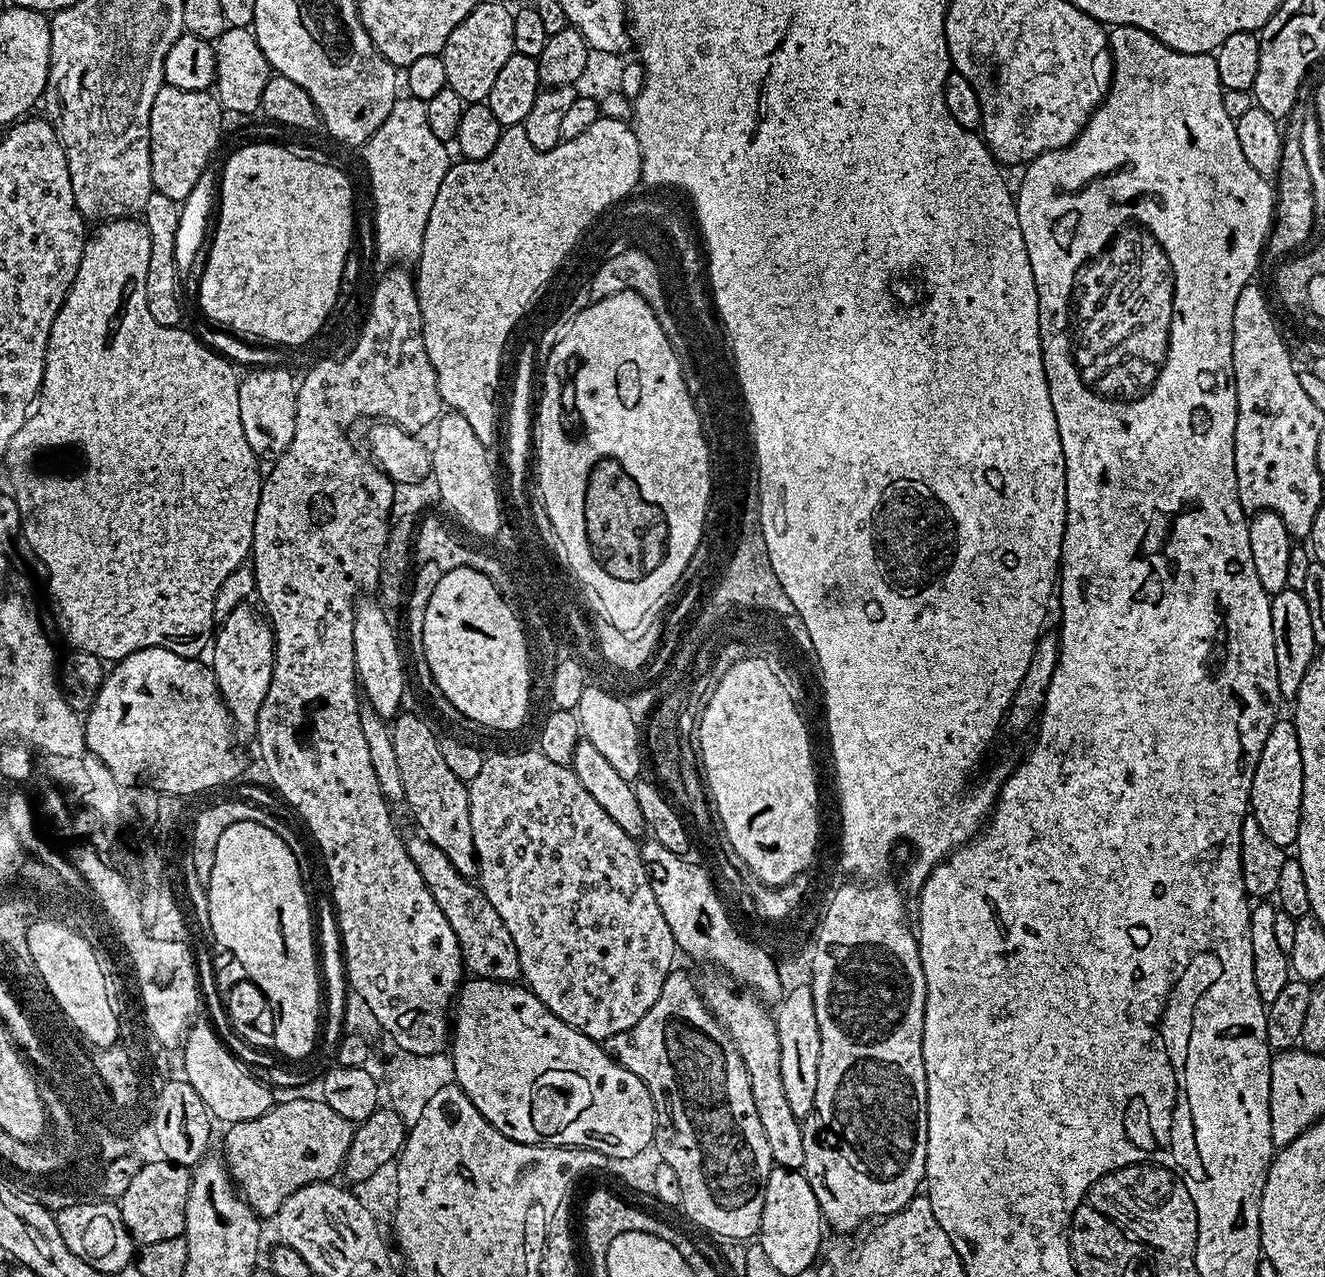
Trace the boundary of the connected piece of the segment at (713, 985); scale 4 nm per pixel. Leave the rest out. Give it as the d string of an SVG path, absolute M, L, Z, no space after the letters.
M708 980L702 984L704 1004L716 1017L716 1021L727 1030L728 1037L734 1042L746 1066L746 1074L750 1078L750 1094L754 1094L754 1106L758 1110L762 1130L766 1130L766 1142L770 1142L773 1165L778 1168L803 1169L806 1149L802 1147L802 1120L794 1116L786 1102L775 1019L755 995L724 980Z

